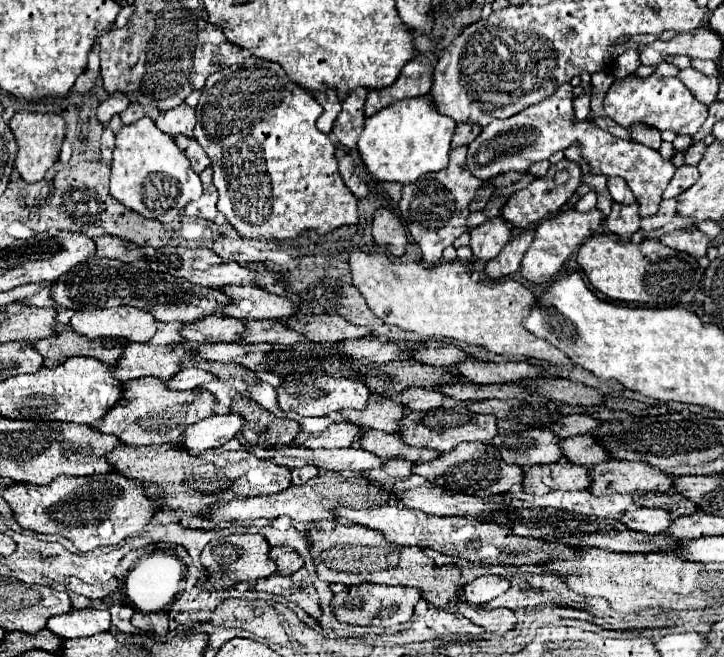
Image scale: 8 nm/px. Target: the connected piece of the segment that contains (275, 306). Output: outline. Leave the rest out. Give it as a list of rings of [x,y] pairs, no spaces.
[[[224,286],[222,290],[232,298],[232,304],[222,310],[224,316],[240,320],[286,320],[286,316],[298,312],[284,296],[270,294],[258,286]]]

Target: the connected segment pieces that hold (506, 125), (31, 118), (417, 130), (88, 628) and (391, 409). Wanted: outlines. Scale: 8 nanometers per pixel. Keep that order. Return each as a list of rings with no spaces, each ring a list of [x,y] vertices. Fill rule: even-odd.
[[[562,84],[556,92],[544,98],[536,106],[528,106],[522,112],[506,118],[494,120],[476,136],[468,146],[468,170],[480,178],[488,180],[492,176],[516,170],[526,172],[534,162],[548,160],[556,152],[564,152],[568,146],[578,144],[580,154],[592,172],[604,176],[620,176],[628,182],[640,204],[640,216],[656,214],[662,202],[662,192],[666,190],[676,168],[672,160],[664,160],[658,150],[638,144],[636,140],[622,140],[610,132],[598,128],[592,120],[578,120],[572,106],[572,86]]]
[[[16,112],[10,120],[10,128],[18,142],[18,156],[16,168],[26,182],[38,182],[44,178],[48,168],[58,160],[62,142],[64,142],[64,128],[66,122],[60,114],[40,114],[40,112]]]
[[[428,96],[398,100],[388,108],[366,118],[364,130],[358,138],[358,152],[368,172],[382,182],[416,182],[422,174],[446,168],[450,140],[454,136],[456,122],[440,114]]]
[[[84,608],[72,610],[62,616],[52,616],[46,624],[48,630],[58,634],[60,638],[80,638],[80,636],[94,636],[100,632],[108,632],[112,628],[110,612],[104,608]]]
[[[374,394],[364,410],[344,410],[340,416],[342,420],[354,422],[362,428],[394,432],[394,428],[398,428],[398,420],[402,420],[406,412],[408,410],[402,408],[402,404],[386,400],[380,394]]]

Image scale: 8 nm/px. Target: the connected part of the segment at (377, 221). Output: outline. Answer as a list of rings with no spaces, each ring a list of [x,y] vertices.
[[[378,208],[374,212],[374,222],[372,222],[372,236],[378,246],[384,246],[388,254],[392,256],[402,256],[406,248],[406,230],[402,228],[402,222],[398,216],[388,210],[388,208]]]

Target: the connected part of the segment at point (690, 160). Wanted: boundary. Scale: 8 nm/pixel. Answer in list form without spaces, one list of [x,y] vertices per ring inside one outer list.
[[[694,142],[694,144],[688,146],[686,150],[682,150],[682,154],[684,154],[684,162],[690,164],[690,166],[696,166],[696,164],[700,162],[700,158],[702,158],[704,148],[706,148],[704,142]]]

